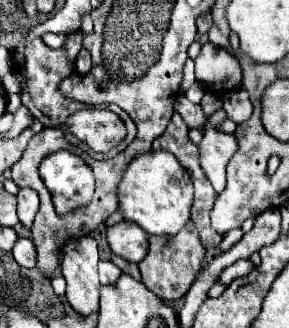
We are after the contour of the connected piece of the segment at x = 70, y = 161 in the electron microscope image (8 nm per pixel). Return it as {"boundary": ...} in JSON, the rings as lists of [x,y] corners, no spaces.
{"boundary":[[[71,151],[49,153],[39,163],[39,177],[53,197],[57,215],[67,215],[91,201],[95,179],[91,167]]]}

